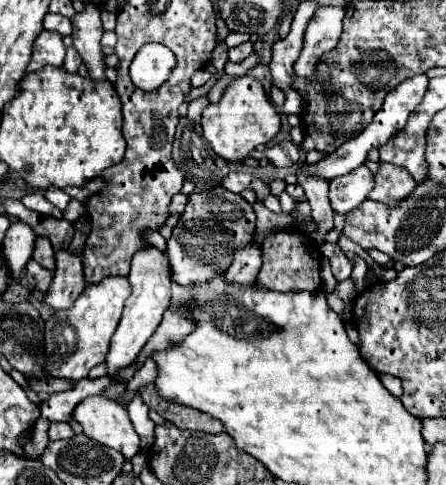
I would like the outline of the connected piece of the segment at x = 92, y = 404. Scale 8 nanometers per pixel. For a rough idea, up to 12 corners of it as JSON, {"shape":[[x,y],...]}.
{"shape":[[88,397],[72,411],[84,435],[138,453],[128,411],[106,397]]}

